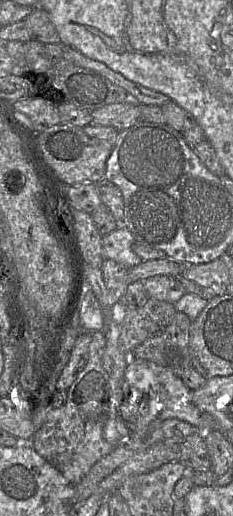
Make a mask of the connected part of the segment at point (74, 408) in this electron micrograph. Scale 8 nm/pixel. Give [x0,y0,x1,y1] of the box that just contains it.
[30,331,116,485]

